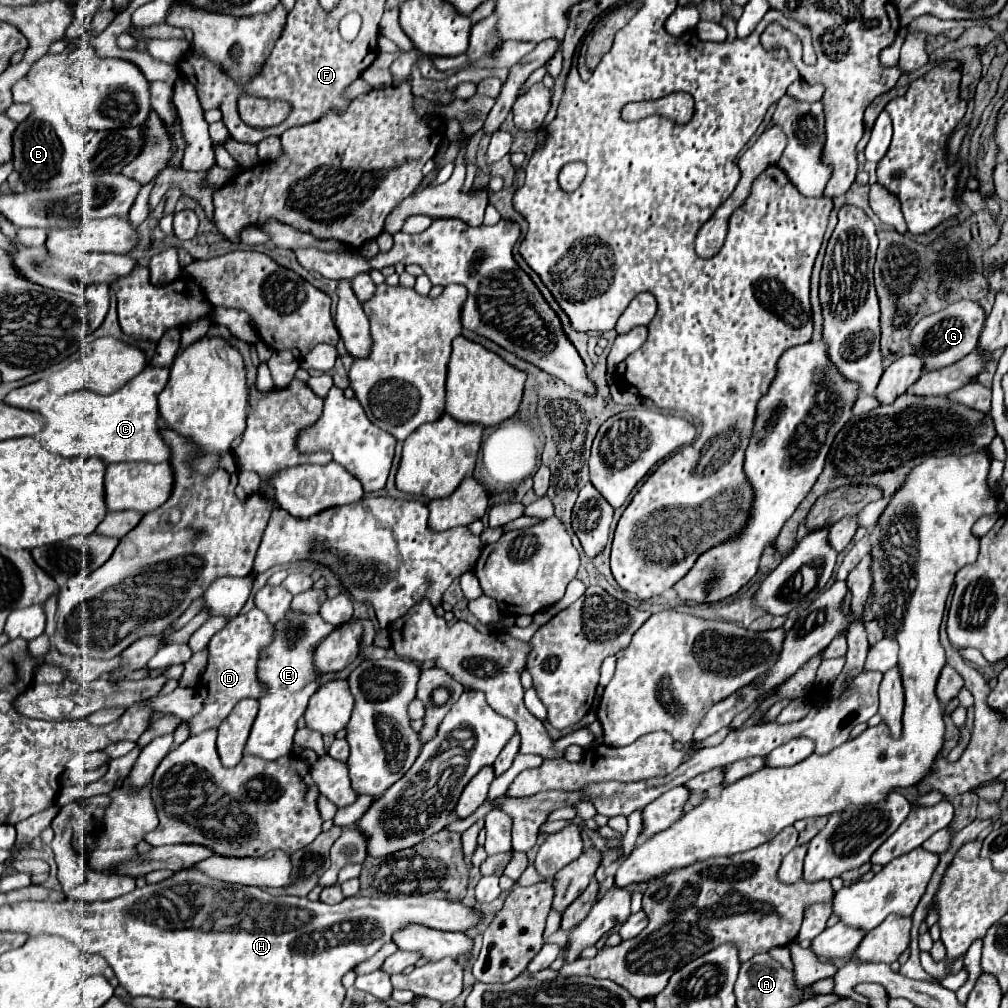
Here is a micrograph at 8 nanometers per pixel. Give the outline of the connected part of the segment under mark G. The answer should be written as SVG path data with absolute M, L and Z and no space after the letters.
M959 301L935 315L923 317L911 331L909 339L911 339L911 345L915 347L915 353L921 355L921 359L925 359L925 371L941 369L941 367L953 365L955 361L969 355L973 349L977 349L983 323L985 323L985 311L979 303Z

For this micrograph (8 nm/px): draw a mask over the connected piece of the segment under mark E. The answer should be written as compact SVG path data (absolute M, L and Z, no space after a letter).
M289 609L281 621L273 625L273 641L261 649L257 663L257 679L265 687L265 695L259 697L259 715L253 723L245 753L263 759L279 759L291 753L293 735L297 731L297 719L305 713L311 695L319 689L321 673L313 665L313 651L335 629L325 623L319 613L303 613Z

